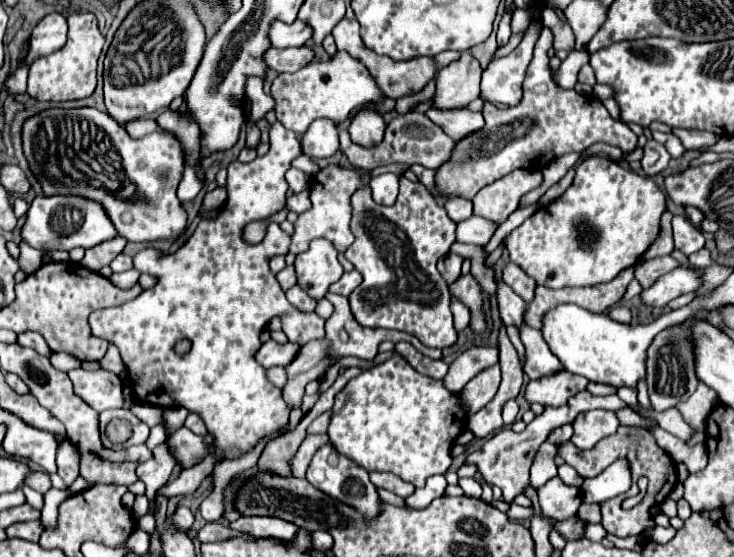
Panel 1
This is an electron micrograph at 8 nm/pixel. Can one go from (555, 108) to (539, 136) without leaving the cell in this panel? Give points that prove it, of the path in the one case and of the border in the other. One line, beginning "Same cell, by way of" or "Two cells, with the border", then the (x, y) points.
Same cell, by way of (552, 126)

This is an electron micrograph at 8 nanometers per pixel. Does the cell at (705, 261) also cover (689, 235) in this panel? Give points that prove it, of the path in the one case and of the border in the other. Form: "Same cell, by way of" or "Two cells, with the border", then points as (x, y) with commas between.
Two cells, with the border (688, 256), (692, 255), (693, 253), (696, 253), (697, 251), (699, 251), (699, 249), (702, 249), (705, 246)

